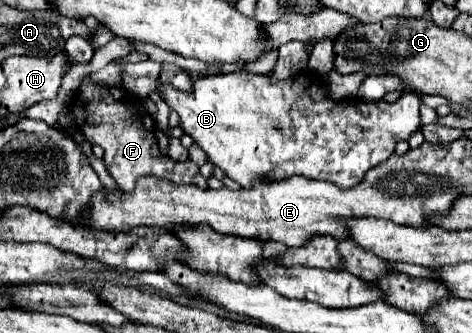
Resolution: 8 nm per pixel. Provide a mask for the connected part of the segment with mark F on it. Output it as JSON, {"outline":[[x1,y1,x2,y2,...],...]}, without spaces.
{"outline":[[85,78,83,84,79,86,75,106,71,108,71,112,79,126,87,124,87,140,91,144,99,144,105,150,103,162,107,164,109,174,115,178,117,186,123,192,133,192,137,180,143,176,157,176,173,184,193,184,199,188,209,188,207,178,201,176,199,166,195,162,191,162,190,159,177,162,159,152,153,132,155,130,153,118,143,110,141,100,133,98,129,92,125,92,125,88,117,86,101,88]]}

